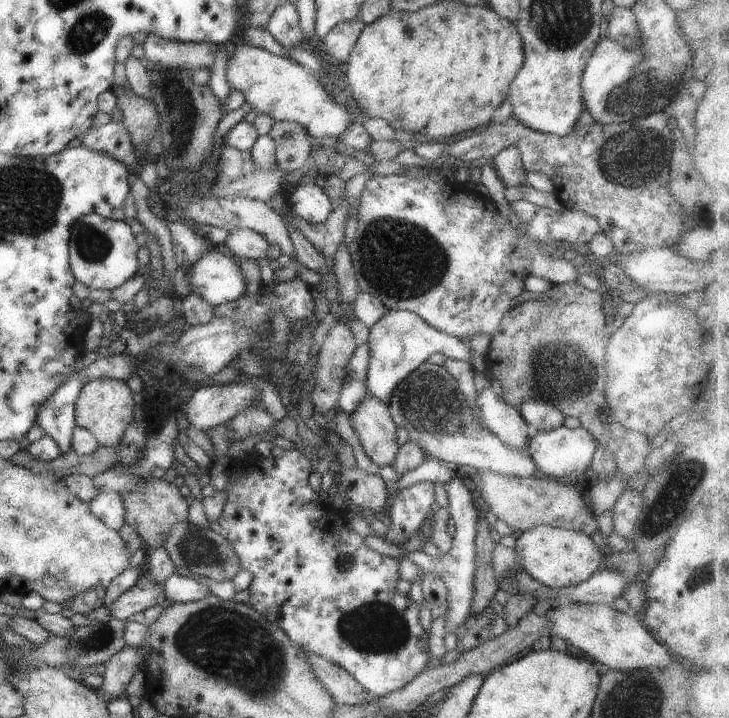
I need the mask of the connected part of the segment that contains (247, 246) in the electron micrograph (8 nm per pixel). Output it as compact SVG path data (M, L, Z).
M237 229L230 232L225 242L228 250L237 257L244 259L264 259L268 254L270 244L262 234L249 229Z

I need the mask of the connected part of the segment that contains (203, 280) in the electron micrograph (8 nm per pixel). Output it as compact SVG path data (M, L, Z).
M215 247L186 273L192 293L212 305L239 300L247 294L248 284L242 276L241 266L233 258Z

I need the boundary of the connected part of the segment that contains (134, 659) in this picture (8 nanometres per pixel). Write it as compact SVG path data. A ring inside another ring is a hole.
M140 647L121 649L106 662L106 672L102 674L104 683L96 689L106 701L112 701L125 696L135 672L144 669L144 656Z

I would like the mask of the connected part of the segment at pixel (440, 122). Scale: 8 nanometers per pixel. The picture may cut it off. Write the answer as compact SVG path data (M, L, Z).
M438 1L427 8L422 8L418 12L406 13L391 11L389 14L378 18L374 23L366 25L362 30L357 44L354 46L350 57L347 58L347 68L344 73L344 79L350 96L356 101L356 106L376 119L383 119L388 122L392 128L400 131L407 131L415 135L416 133L424 134L428 138L436 139L436 142L443 138L450 138L476 130L480 126L488 125L494 120L497 109L504 100L509 96L510 84L520 72L525 60L523 43L514 22L501 18L489 5L466 5L458 2Z

